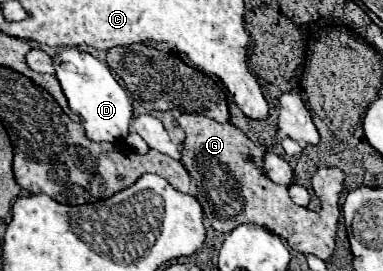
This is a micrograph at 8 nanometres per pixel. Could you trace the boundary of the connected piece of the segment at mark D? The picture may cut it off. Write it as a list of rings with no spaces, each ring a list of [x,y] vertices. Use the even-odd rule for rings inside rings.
[[[61,48],[51,56],[51,60],[55,78],[61,84],[69,108],[81,118],[87,136],[95,142],[123,142],[129,134],[133,106],[129,102],[129,92],[115,80],[111,68],[105,62],[99,62],[89,52],[81,52],[77,48]]]

